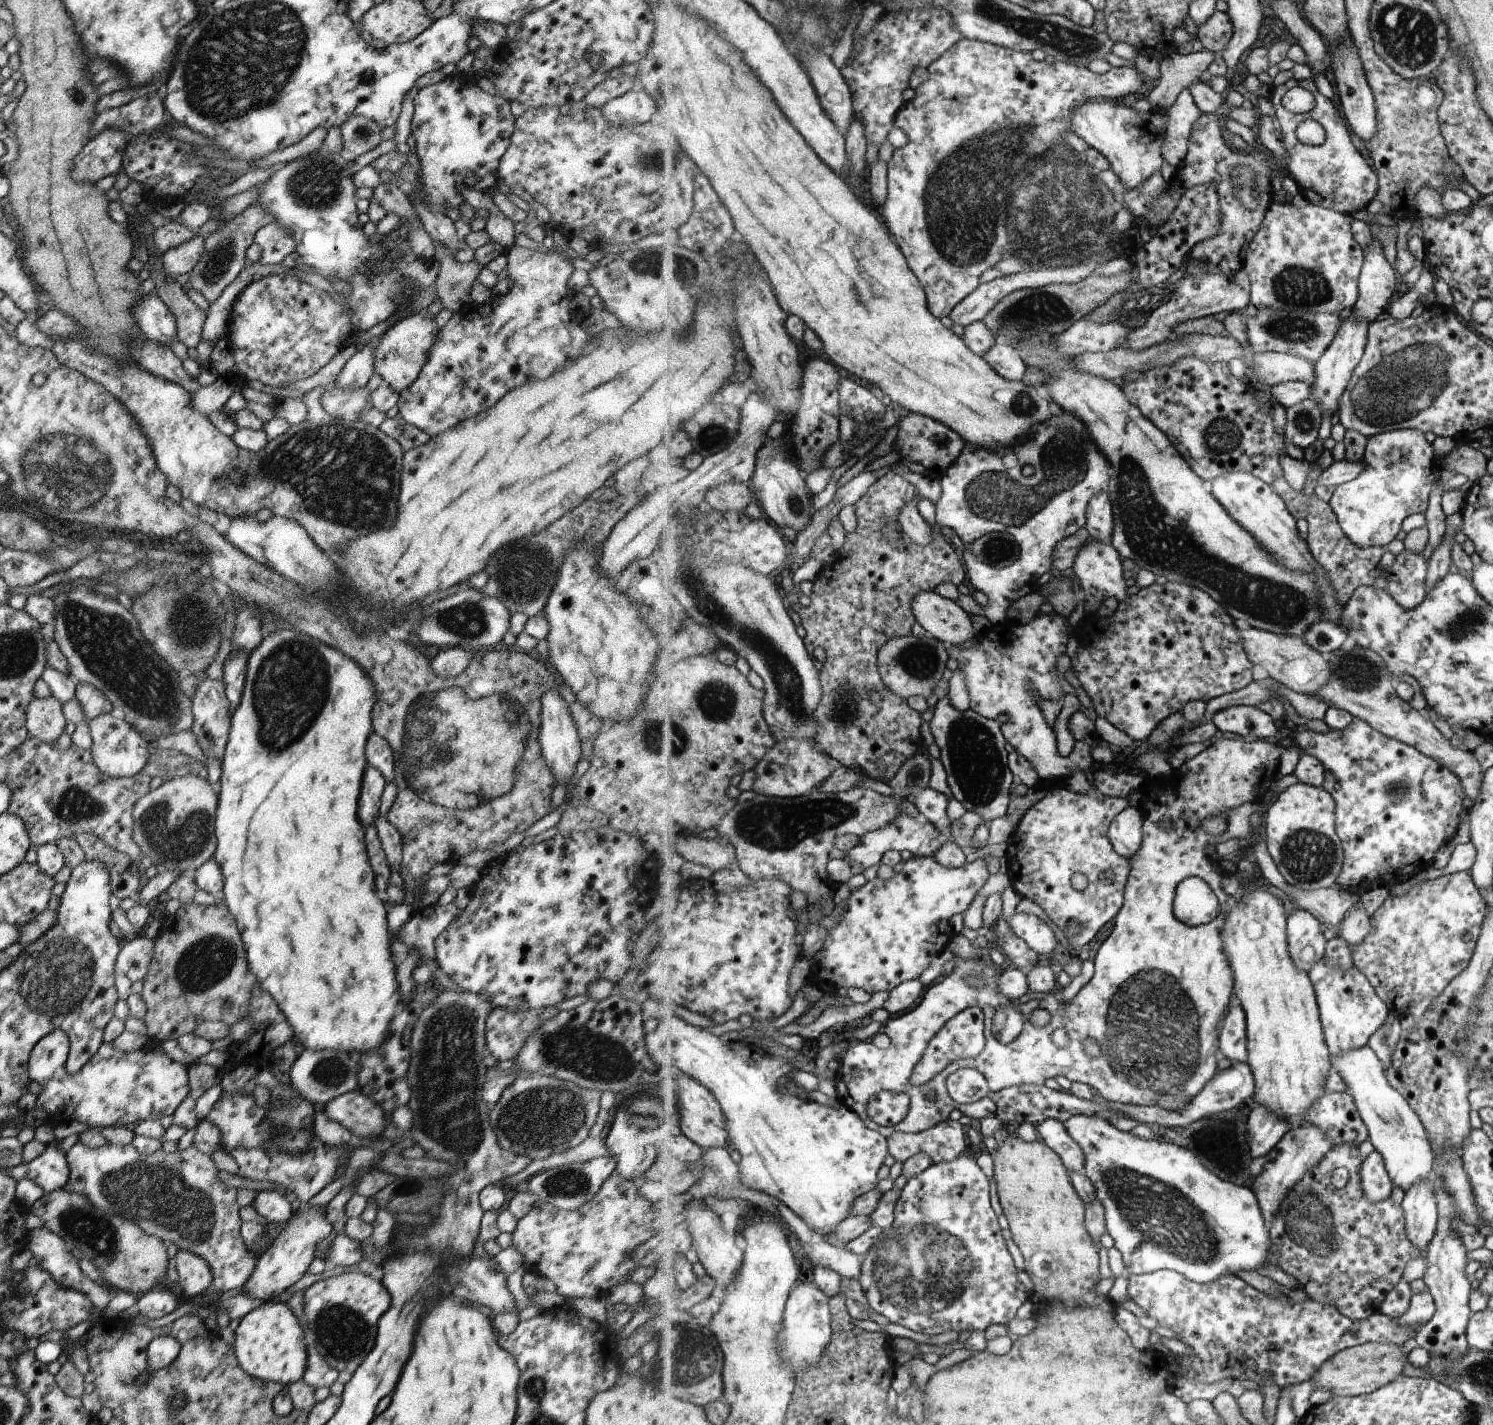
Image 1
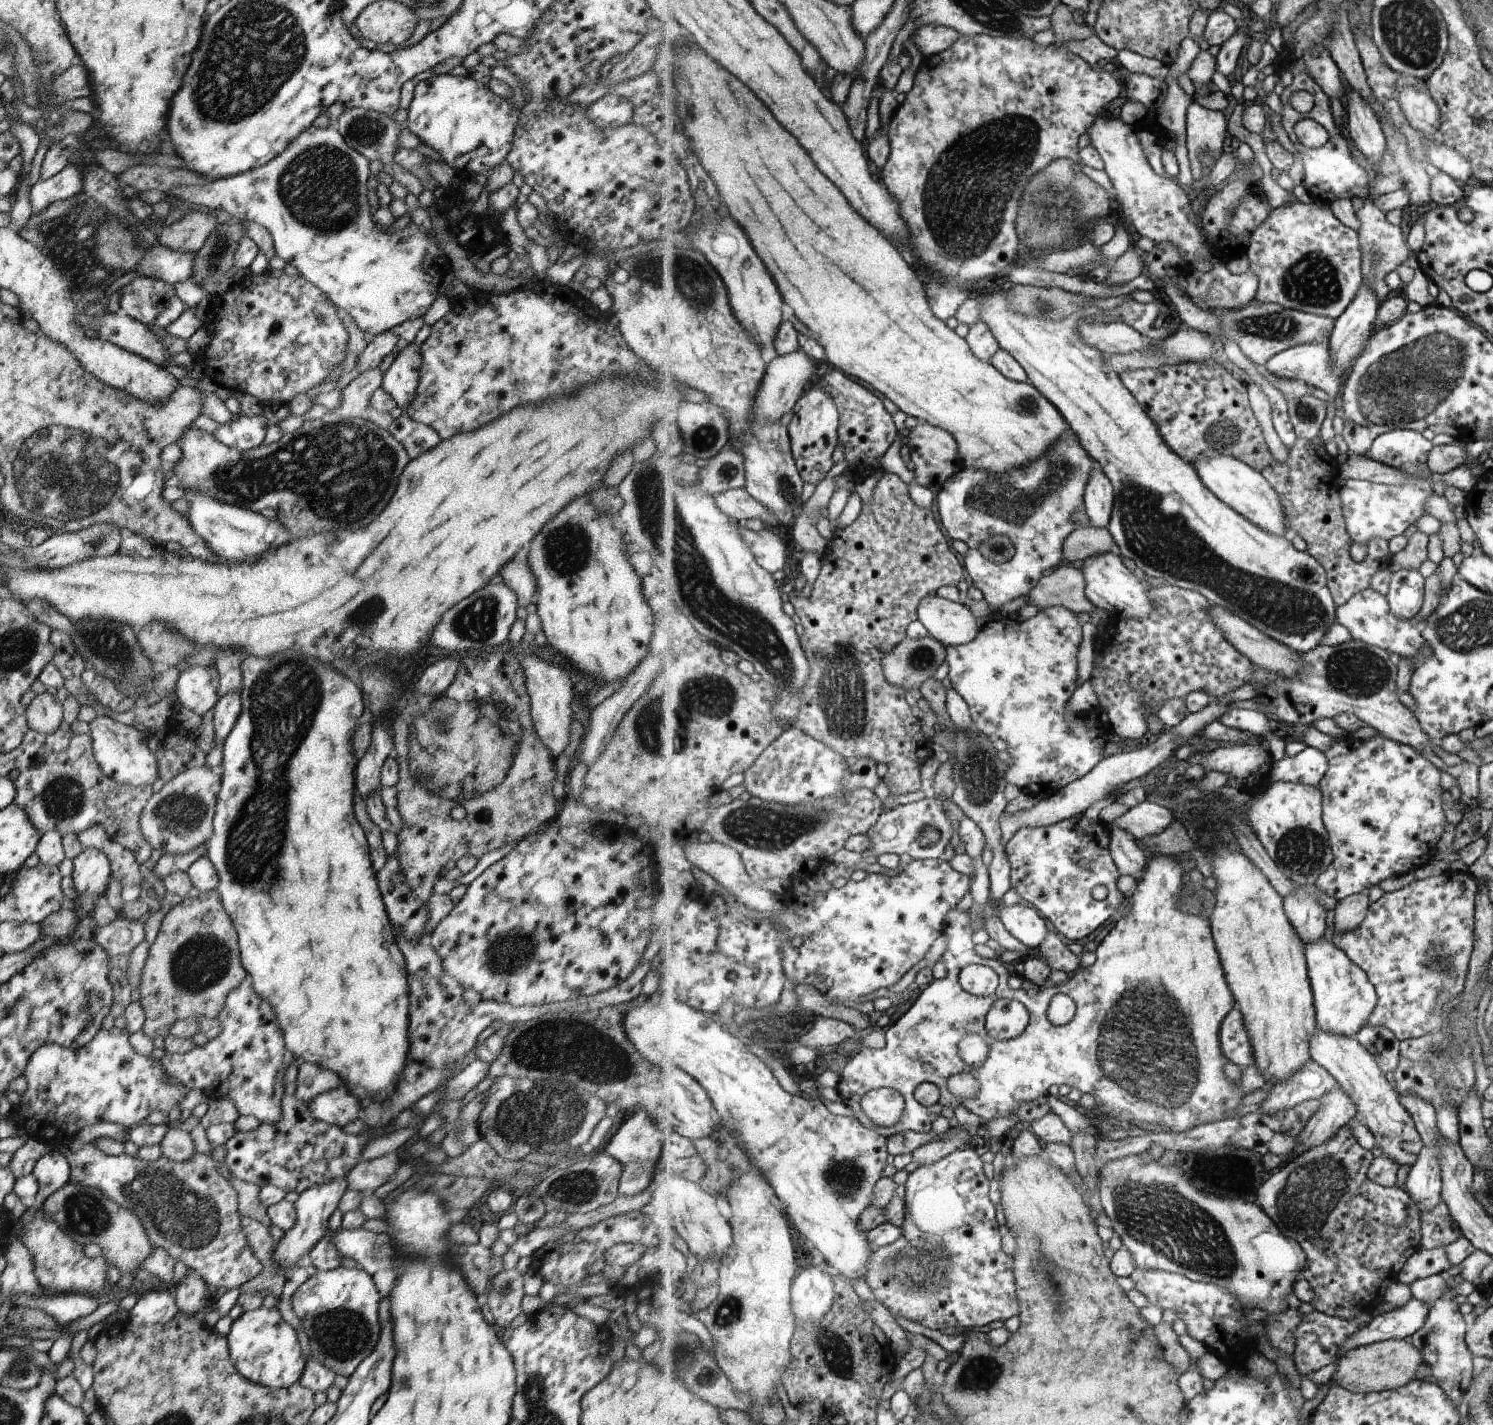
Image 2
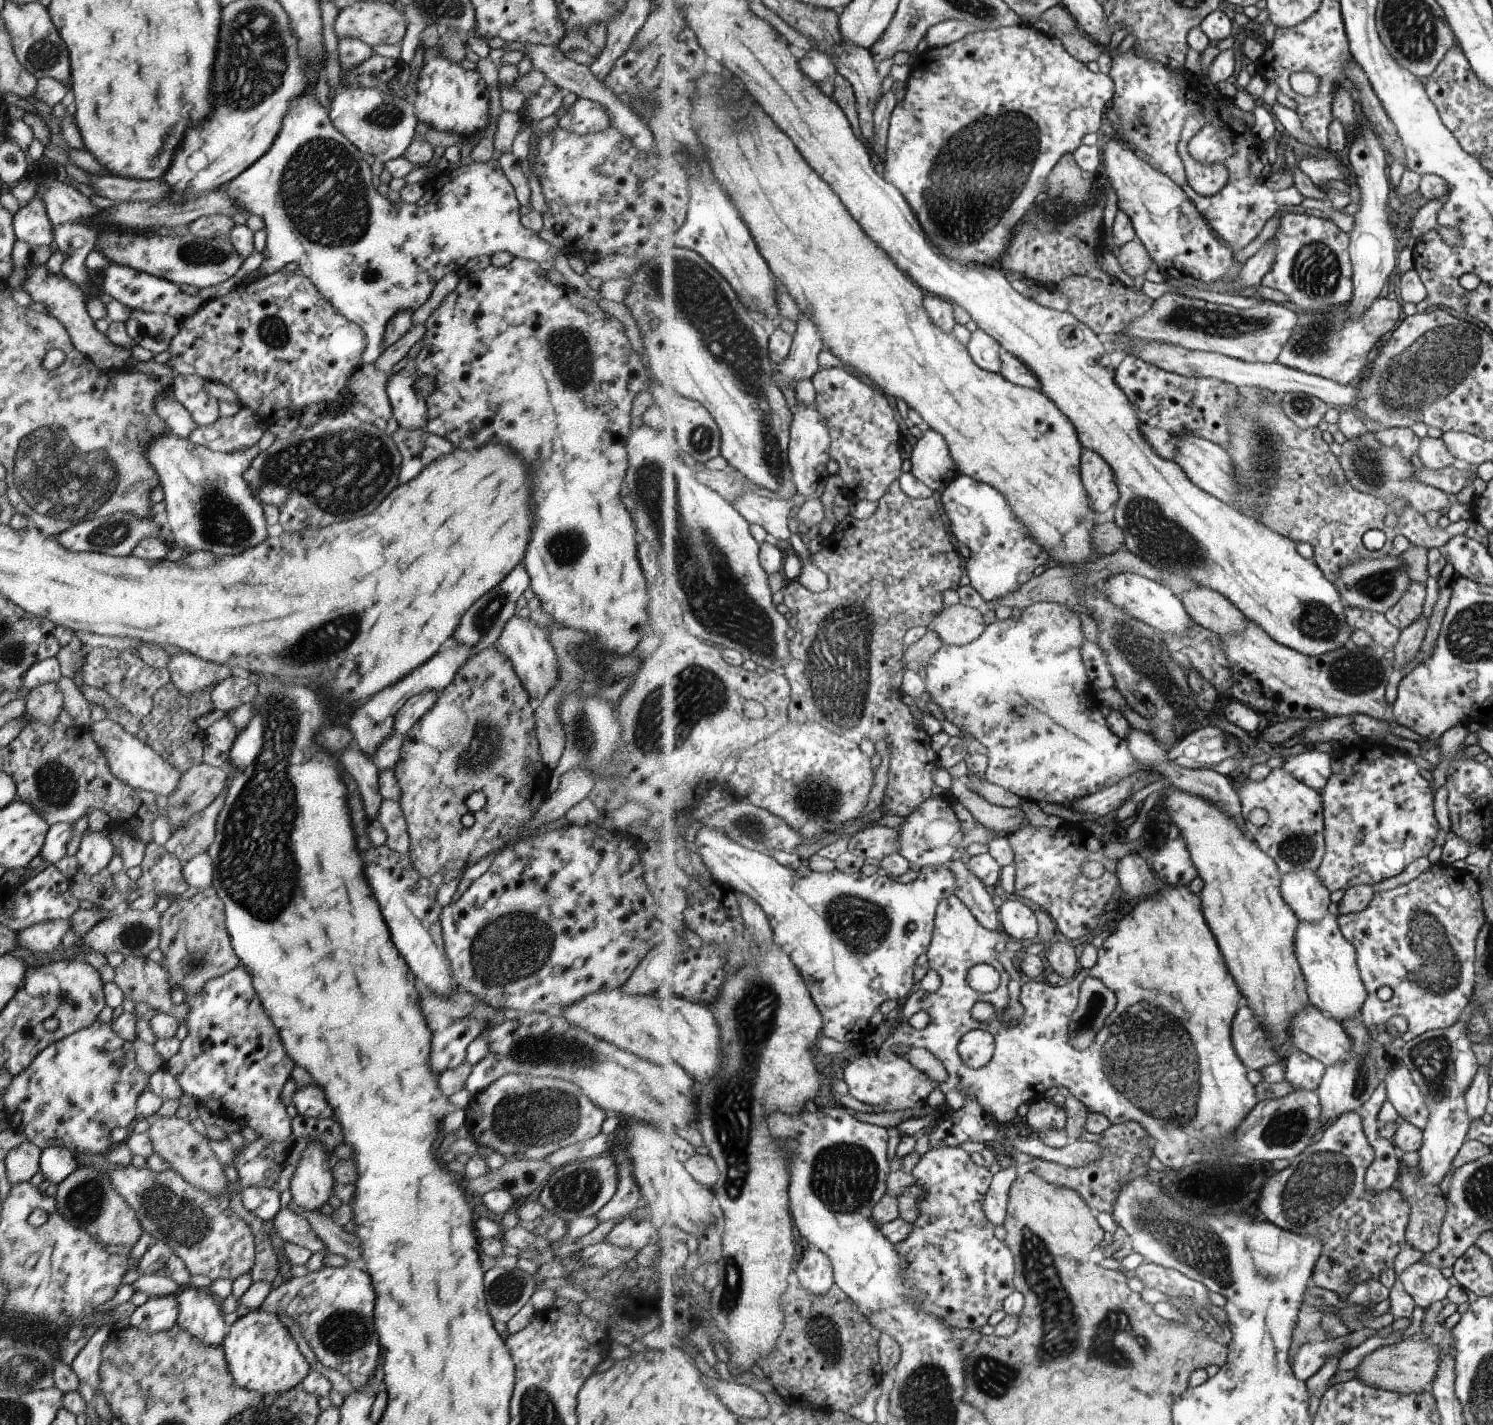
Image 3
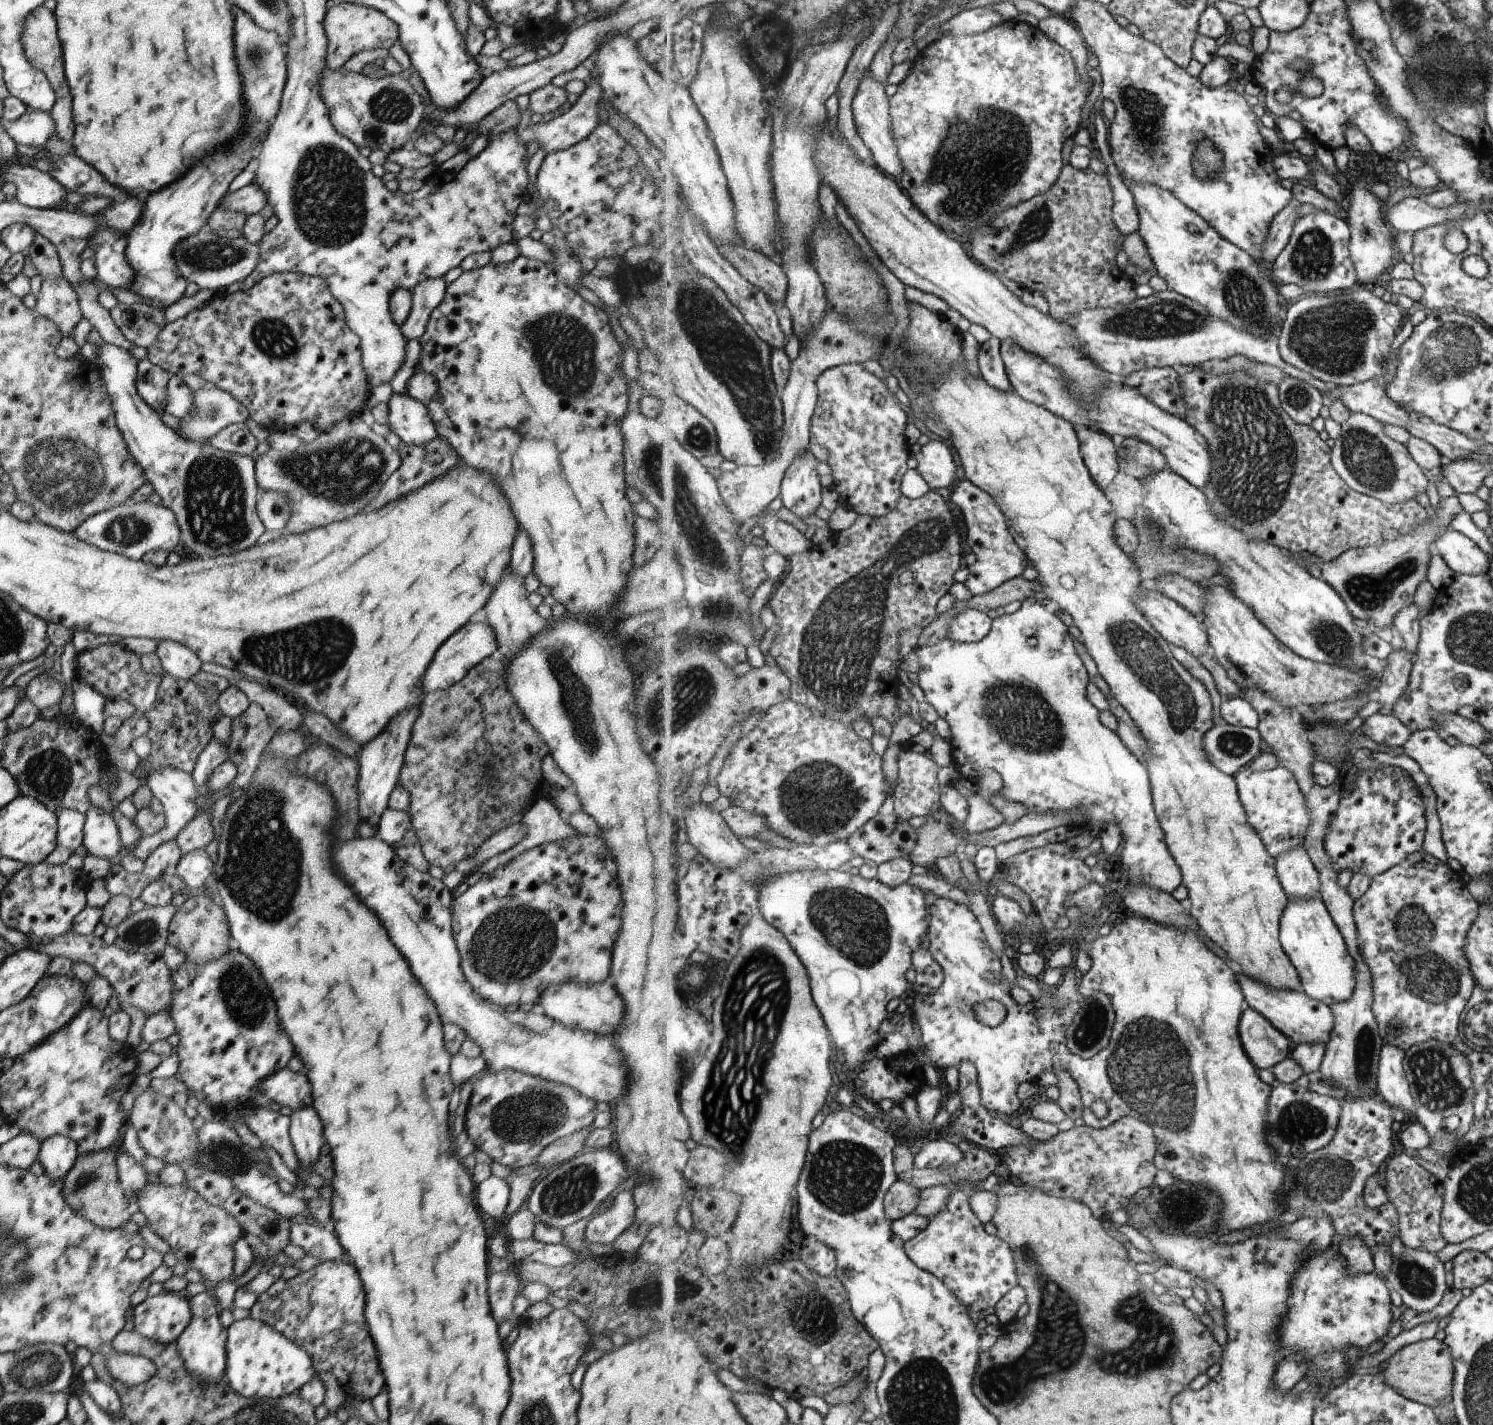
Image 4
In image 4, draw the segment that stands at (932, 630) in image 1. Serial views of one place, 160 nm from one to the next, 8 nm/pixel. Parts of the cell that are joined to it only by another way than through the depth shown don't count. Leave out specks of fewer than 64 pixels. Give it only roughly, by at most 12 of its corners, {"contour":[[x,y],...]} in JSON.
{"contour":[[969,607],[950,620],[948,637],[976,643],[994,619]]}

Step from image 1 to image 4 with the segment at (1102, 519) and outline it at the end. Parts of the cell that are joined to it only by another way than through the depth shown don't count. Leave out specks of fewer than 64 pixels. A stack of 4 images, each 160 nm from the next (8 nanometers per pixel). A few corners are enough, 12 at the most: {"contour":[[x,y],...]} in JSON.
{"contour":[[1078,427],[1092,477],[1107,490],[1120,470],[1105,432]]}

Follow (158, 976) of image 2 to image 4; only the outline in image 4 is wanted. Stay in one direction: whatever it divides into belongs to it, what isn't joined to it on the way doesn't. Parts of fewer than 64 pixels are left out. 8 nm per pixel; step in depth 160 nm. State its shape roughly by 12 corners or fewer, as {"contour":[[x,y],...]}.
{"contour":[[187,893],[166,944],[185,961],[228,952],[224,910],[208,894]]}

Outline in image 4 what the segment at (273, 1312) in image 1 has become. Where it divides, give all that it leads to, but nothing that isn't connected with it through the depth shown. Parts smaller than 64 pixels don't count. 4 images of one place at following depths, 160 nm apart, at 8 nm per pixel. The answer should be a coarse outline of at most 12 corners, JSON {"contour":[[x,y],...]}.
{"contour":[[260,1320],[226,1328],[223,1378],[237,1395],[297,1392],[307,1353]]}

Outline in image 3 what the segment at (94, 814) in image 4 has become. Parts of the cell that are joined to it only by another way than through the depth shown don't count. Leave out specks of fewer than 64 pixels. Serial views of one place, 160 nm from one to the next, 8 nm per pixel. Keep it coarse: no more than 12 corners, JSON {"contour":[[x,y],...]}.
{"contour":[[86,828],[74,854],[87,876],[106,868],[114,850],[107,830]]}

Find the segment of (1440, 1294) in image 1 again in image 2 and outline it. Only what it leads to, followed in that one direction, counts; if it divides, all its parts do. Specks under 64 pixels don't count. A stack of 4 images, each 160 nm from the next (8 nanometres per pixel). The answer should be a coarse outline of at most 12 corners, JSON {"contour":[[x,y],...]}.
{"contour":[[1454,1288],[1413,1344],[1456,1402],[1474,1382],[1469,1329]]}

